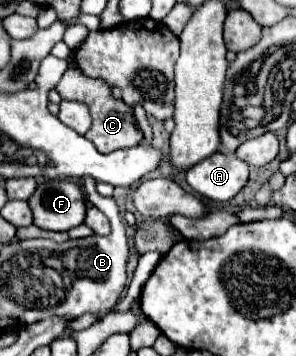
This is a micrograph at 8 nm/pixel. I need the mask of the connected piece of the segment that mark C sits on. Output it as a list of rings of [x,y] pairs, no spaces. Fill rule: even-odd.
[[[68,68],[58,82],[56,90],[63,100],[86,102],[92,114],[92,128],[84,134],[98,150],[118,150],[118,148],[132,148],[138,146],[142,140],[142,130],[136,124],[134,110],[124,104],[122,100],[114,100],[112,92],[102,80],[84,76],[78,68]]]

